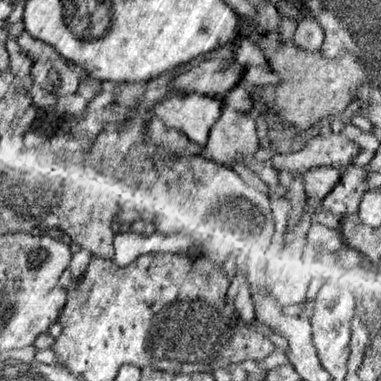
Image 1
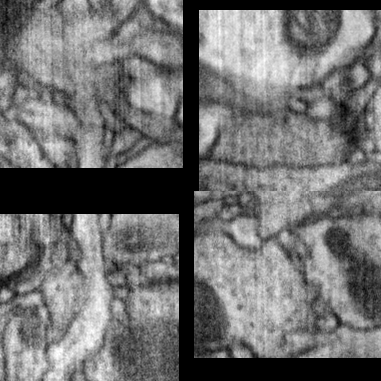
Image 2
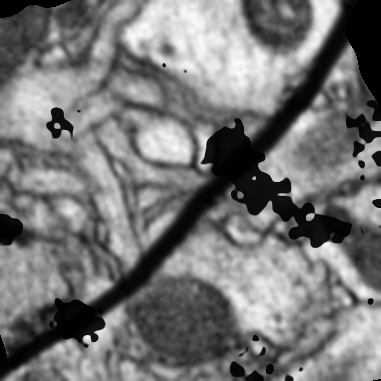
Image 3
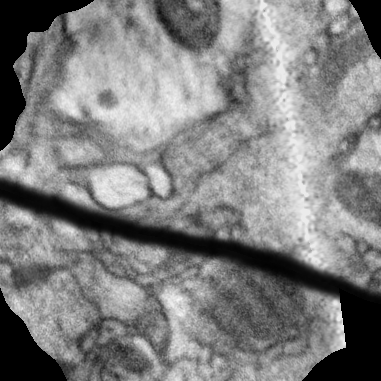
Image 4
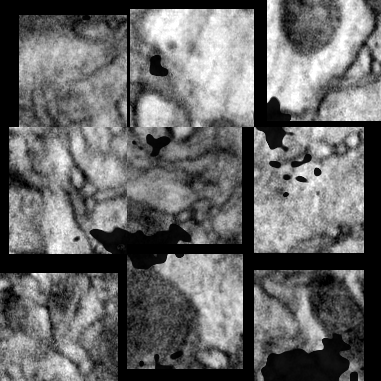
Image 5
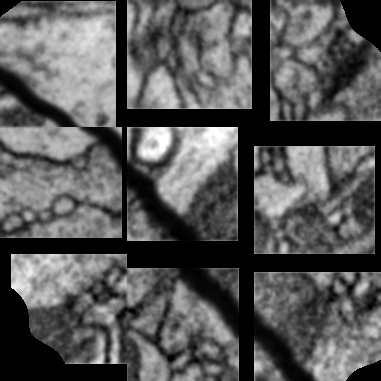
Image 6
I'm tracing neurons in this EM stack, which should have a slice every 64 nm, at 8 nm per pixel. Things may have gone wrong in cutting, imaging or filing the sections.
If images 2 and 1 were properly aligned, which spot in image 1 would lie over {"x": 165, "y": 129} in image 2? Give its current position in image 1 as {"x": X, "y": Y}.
{"x": 218, "y": 156}

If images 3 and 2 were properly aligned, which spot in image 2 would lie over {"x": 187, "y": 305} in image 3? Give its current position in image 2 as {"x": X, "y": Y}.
{"x": 163, "y": 344}

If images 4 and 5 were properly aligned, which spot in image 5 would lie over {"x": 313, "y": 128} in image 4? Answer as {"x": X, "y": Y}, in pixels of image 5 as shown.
{"x": 320, "y": 202}

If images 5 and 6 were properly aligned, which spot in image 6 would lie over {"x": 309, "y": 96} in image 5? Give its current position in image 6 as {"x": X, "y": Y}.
{"x": 60, "y": 148}

